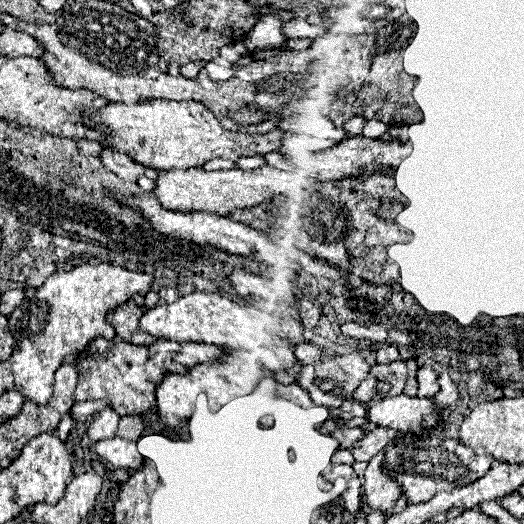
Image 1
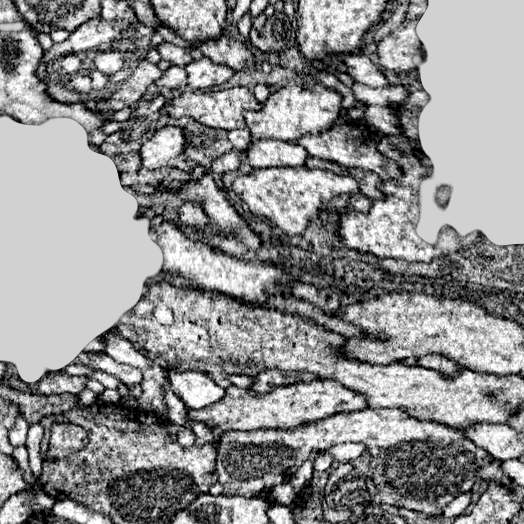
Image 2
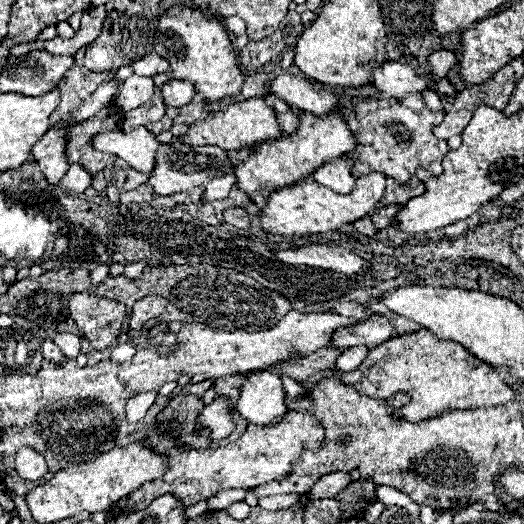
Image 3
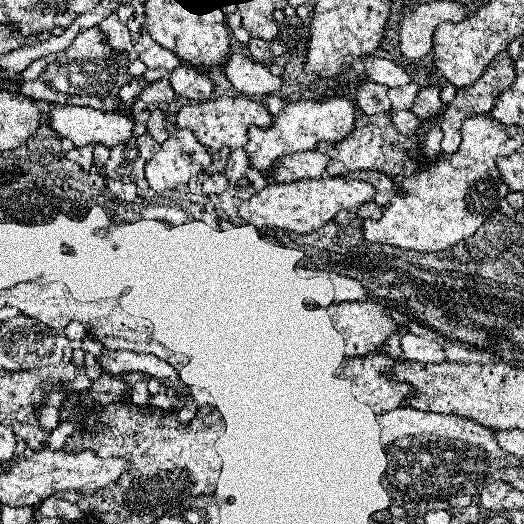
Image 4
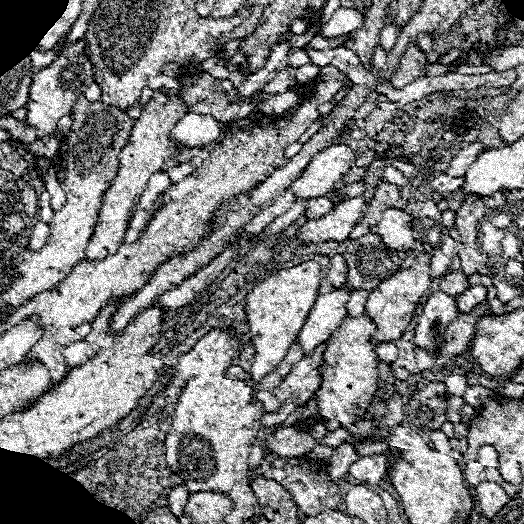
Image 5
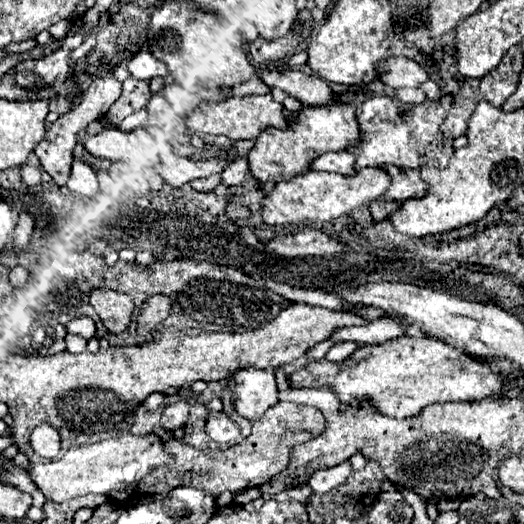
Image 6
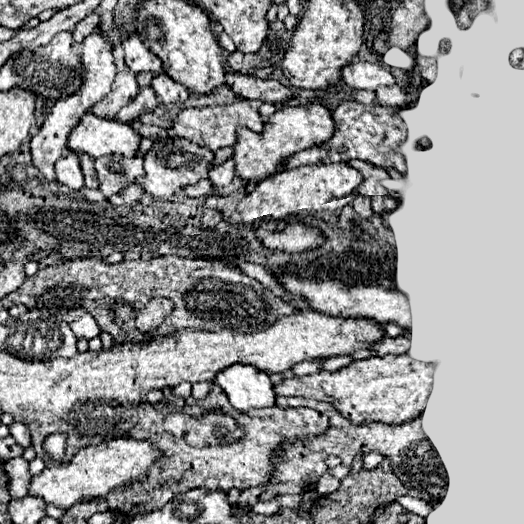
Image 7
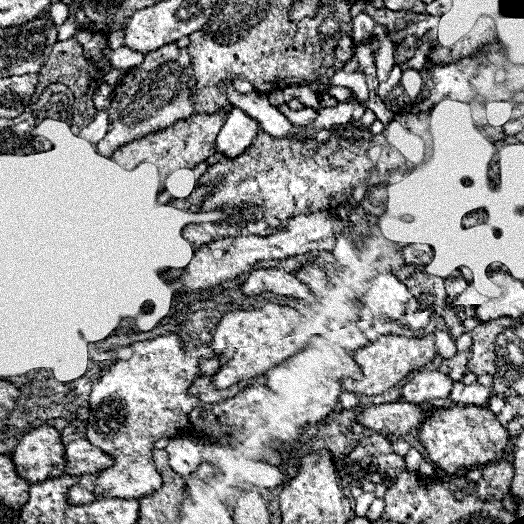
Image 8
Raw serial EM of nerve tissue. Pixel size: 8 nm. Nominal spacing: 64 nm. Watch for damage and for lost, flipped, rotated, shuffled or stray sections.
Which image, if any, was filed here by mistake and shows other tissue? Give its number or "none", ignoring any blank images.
none

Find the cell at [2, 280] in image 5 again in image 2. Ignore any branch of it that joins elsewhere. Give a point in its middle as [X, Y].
[419, 466]

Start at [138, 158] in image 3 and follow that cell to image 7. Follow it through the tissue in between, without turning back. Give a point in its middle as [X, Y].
[94, 135]

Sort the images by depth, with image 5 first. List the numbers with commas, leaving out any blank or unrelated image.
5, 2, 8, 4, 1, 7, 6, 3

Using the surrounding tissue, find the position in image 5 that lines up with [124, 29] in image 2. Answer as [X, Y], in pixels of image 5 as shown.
[522, 275]

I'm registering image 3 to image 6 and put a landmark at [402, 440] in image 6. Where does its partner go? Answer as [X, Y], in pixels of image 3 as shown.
[400, 450]

